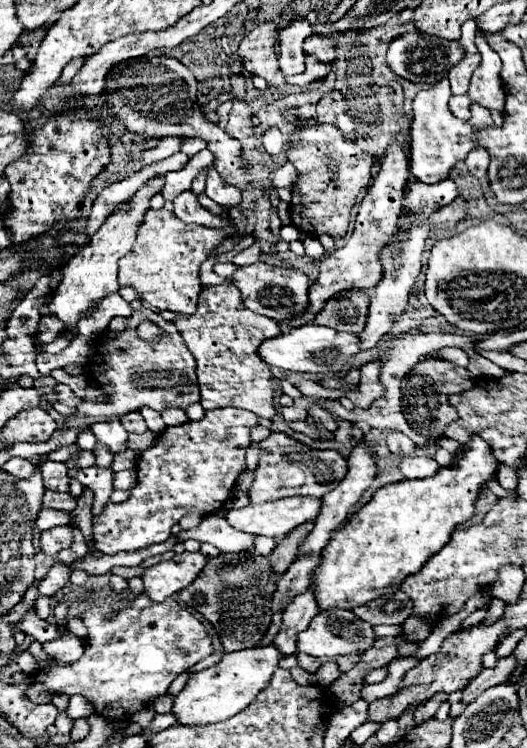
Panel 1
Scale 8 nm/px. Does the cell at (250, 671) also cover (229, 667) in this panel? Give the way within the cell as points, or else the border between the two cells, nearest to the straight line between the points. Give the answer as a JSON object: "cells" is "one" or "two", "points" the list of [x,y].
{"cells":"one","points":[[239,668]]}

